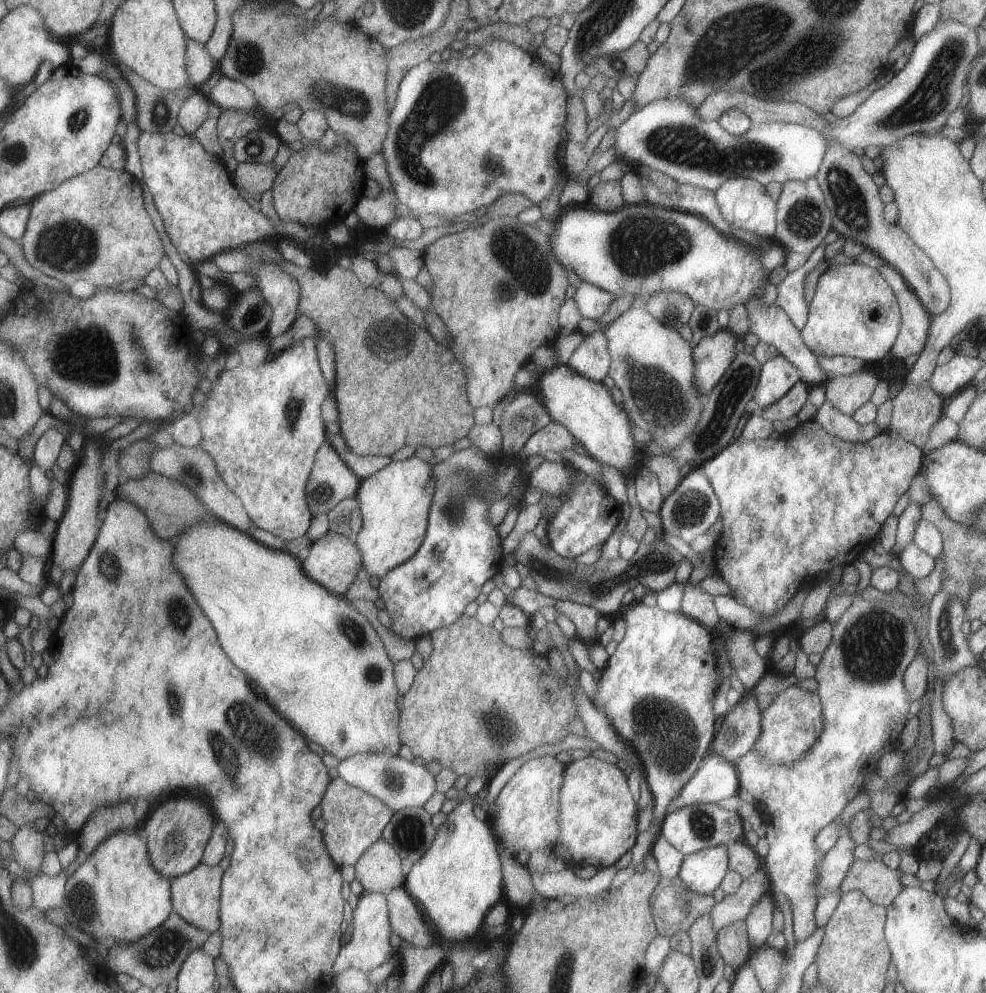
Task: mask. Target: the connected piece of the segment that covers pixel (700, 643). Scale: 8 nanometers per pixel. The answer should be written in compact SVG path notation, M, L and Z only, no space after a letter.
M638 601L636 606L624 612L624 621L626 635L616 652L609 657L605 668L597 677L582 671L581 680L586 695L607 716L611 726L632 747L641 763L655 804L652 823L658 822L652 840L654 844L657 836L661 835L661 824L668 814L668 806L678 791L694 777L703 758L709 754L717 719L713 712L713 699L718 695L717 689L724 678L717 667L718 657L710 648L714 644L714 631L690 616L681 611L665 612L659 607L651 608Z

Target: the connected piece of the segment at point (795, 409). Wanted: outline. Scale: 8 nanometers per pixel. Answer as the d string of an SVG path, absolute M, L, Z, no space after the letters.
M800 380L778 402L766 406L761 410L760 414L764 420L768 420L770 423L777 420L778 422L787 420L794 415L798 415L802 410L803 406L808 402L809 392L808 384L804 380Z

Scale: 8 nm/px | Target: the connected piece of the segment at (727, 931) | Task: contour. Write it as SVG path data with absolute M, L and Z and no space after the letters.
M745 921L734 922L734 924L720 928L716 941L724 963L734 968L735 971L740 970L748 962L753 951Z

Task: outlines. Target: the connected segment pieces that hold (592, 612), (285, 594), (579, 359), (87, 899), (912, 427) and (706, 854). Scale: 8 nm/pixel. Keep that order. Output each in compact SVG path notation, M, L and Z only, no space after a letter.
M560 601L556 603L558 611L572 617L574 623L579 627L580 638L584 643L598 642L598 630L596 630L598 619L602 617L596 609L574 603L573 601Z
M216 519L211 521L200 522L194 528L188 528L182 536L174 541L178 552L177 566L178 570L186 578L186 582L190 584L190 588L194 588L194 594L198 596L200 604L206 608L208 616L214 620L214 624L218 626L218 634L222 636L222 644L226 648L226 652L230 652L232 660L244 670L248 672L248 676L258 682L264 690L266 696L272 700L272 704L298 728L302 728L302 732L306 732L306 736L310 736L310 740L320 744L325 748L326 752L336 757L342 762L345 759L353 758L358 754L367 754L374 752L392 752L392 756L400 754L402 746L405 745L402 736L402 720L403 708L400 704L400 688L396 677L396 666L394 660L388 654L388 648L380 636L380 632L372 626L372 622L351 603L347 597L342 597L332 593L328 588L319 584L313 577L306 572L303 560L297 556L283 550L273 550L266 544L259 542L248 532L243 532L241 529L231 526L223 520Z
M594 332L586 336L586 342L576 350L569 364L577 372L582 372L582 375L588 377L589 380L603 383L611 366L604 332Z
M144 827L124 830L110 836L97 852L86 858L84 865L69 876L65 910L74 928L85 931L96 941L113 937L119 944L138 942L168 922L168 918L175 912L173 880L164 872L160 872L154 864Z
M929 380L907 384L893 400L892 420L888 431L896 431L901 438L922 449L928 442L932 426L942 418L944 400L930 386Z
M726 845L714 846L684 856L679 878L698 894L713 894L729 870Z

